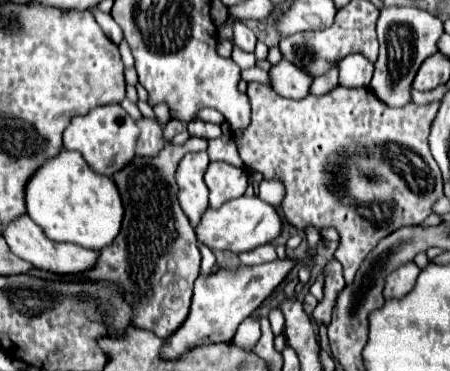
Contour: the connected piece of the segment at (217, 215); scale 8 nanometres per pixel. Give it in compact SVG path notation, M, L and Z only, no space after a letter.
M241 196L241 198L225 202L217 210L207 208L195 232L197 232L199 242L203 242L209 248L231 250L235 254L241 254L279 238L283 232L283 218L275 206L263 202L259 196Z

